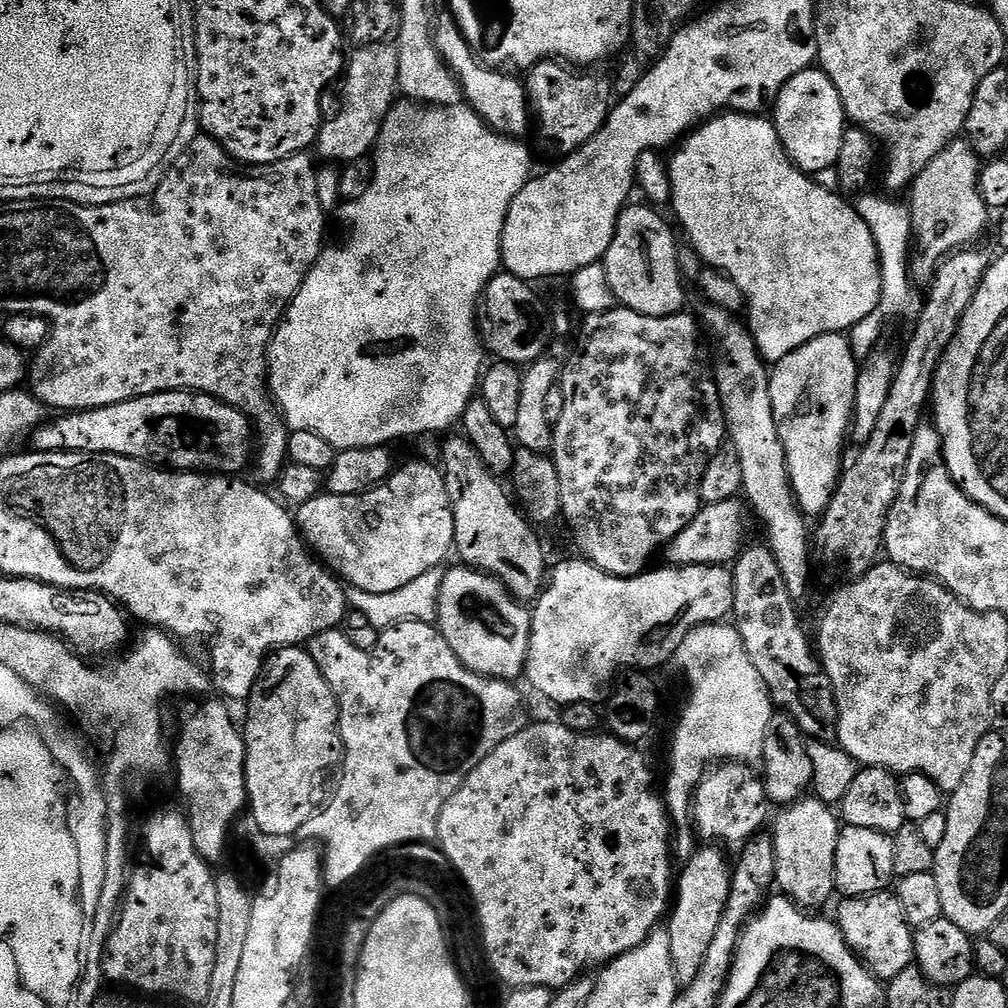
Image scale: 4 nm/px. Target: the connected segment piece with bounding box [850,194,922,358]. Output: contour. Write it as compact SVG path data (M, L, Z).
M864 194L855 201L856 212L870 226L870 234L874 234L876 249L880 255L880 277L882 290L880 301L874 310L862 322L858 322L850 330L852 350L857 357L864 358L881 347L880 339L888 332L891 324L905 320L908 326L915 325L922 307L921 293L916 293L917 285L912 279L910 253L912 251L912 214L907 203L899 204L899 199L891 195L872 196Z

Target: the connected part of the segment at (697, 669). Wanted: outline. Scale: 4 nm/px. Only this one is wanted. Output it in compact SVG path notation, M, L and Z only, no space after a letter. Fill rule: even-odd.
M731 623L700 624L690 630L690 634L686 634L686 638L682 638L678 646L675 664L688 683L688 701L685 702L684 709L676 720L676 729L672 732L672 753L668 756L668 764L672 769L668 772L666 790L664 789L669 817L677 825L676 823L686 824L689 821L691 799L709 766L727 761L749 766L760 764L762 738L766 738L766 726L773 714L774 705L766 682L762 682L762 674L758 674L754 662L750 662L750 654L746 654L740 631Z

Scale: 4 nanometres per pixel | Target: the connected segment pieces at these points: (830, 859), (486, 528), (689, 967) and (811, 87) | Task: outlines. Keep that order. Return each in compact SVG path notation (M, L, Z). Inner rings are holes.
M801 798L794 804L781 807L777 812L780 813L777 816L775 813L771 825L773 828L770 828L776 851L775 887L801 908L820 910L837 891L835 851L838 850L841 821L829 805L815 798Z
M449 435L444 444L444 464L442 471L453 506L454 534L456 535L454 552L460 555L465 565L479 568L504 584L504 589L510 596L515 596L521 602L535 601L546 583L546 567L544 568L544 548L536 537L537 529L526 519L523 512L514 503L513 497L506 491L499 479L478 458L478 450L463 435Z
M716 846L700 847L704 848L698 849L689 858L688 865L681 872L679 869L674 884L674 907L666 920L666 931L670 936L670 957L680 986L698 978L698 970L702 970L702 962L706 962L706 950L710 950L710 942L714 942L714 933L722 922L732 885L732 868L730 860L723 856L725 853Z
M819 66L794 74L794 78L782 86L774 105L775 112L778 138L800 171L815 174L836 167L838 153L842 151L846 117L842 98L838 98L834 82L830 82L828 75Z

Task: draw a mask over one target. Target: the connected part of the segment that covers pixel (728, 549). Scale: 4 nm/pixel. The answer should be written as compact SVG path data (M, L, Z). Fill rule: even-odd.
M740 498L703 505L700 513L677 536L668 541L662 556L668 559L665 561L669 565L681 568L711 564L731 565L749 543L748 523L753 523L753 520L747 503Z

